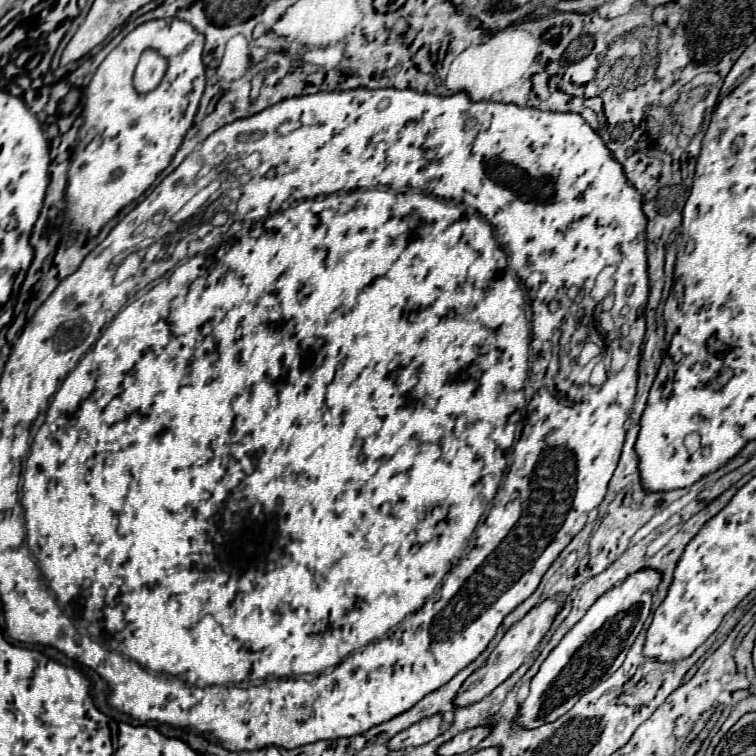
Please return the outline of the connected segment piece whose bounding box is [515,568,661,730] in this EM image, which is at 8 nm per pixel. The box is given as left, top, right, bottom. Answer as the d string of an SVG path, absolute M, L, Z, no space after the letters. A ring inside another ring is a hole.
M647 568L631 574L625 582L603 594L545 658L539 672L531 680L529 696L519 704L515 724L525 730L533 730L555 722L567 714L585 692L607 680L623 664L631 644L643 628L643 622L649 616L653 592L659 582L659 572Z

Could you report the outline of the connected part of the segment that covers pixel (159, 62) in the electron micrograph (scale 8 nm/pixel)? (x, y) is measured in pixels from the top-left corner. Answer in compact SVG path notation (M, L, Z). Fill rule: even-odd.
M147 48L141 54L141 60L135 68L135 90L137 92L151 92L153 88L157 88L157 84L161 82L161 78L165 76L167 70L167 60L153 48Z

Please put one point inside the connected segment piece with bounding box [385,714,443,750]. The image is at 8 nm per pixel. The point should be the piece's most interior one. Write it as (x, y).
(422, 732)

